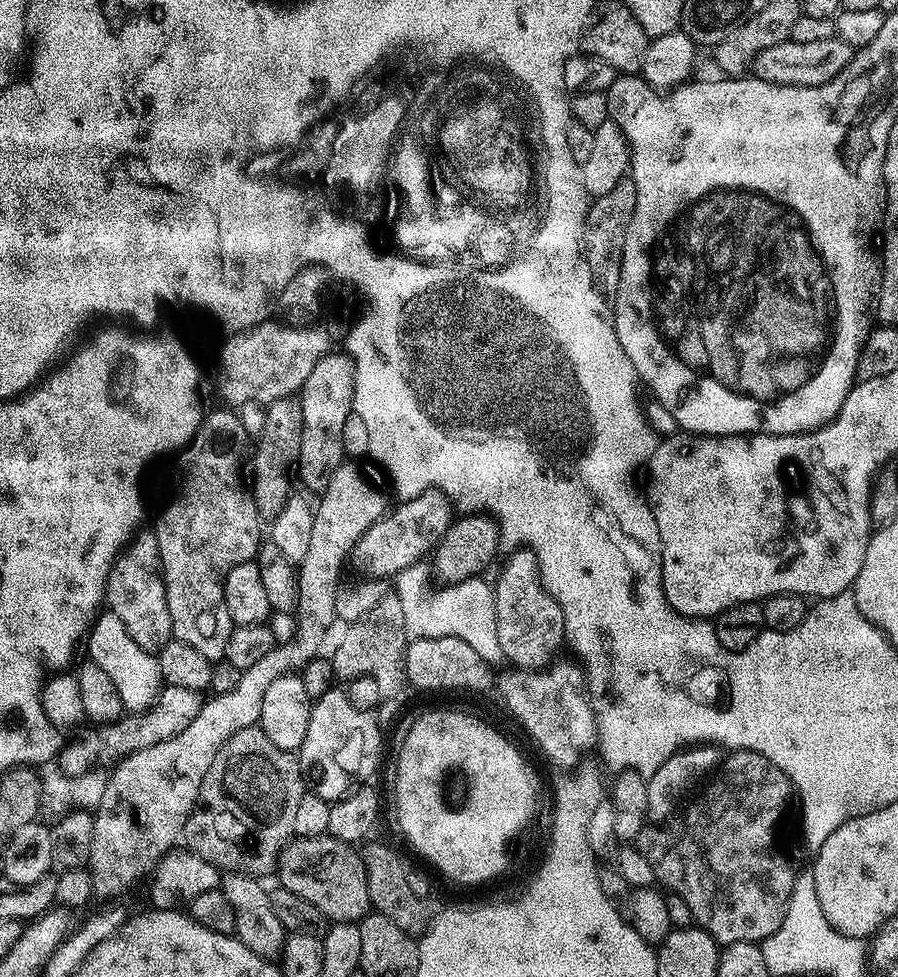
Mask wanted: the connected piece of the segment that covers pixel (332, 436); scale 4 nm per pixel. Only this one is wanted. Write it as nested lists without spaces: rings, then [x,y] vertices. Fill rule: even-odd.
[[[345,355],[323,356],[310,376],[301,386],[298,399],[302,406],[302,450],[298,461],[300,480],[309,488],[309,493],[323,493],[328,484],[328,477],[344,463],[346,453],[342,446],[342,426],[346,426],[346,418],[353,415],[352,406],[352,374],[353,365]]]

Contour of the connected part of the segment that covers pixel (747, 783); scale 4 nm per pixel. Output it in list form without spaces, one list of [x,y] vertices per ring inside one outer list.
[[[736,750],[729,756],[732,757],[729,760],[727,757],[707,781],[708,789],[701,794],[700,801],[689,806],[684,825],[677,830],[676,836],[667,832],[664,826],[645,826],[634,841],[635,847],[653,867],[656,880],[664,883],[663,887],[668,892],[685,900],[686,906],[690,906],[693,921],[721,946],[734,942],[755,944],[770,938],[770,934],[782,926],[782,918],[786,918],[790,894],[797,878],[797,873],[792,872],[787,858],[776,845],[776,827],[788,808],[788,799],[794,796],[787,774],[757,752]]]

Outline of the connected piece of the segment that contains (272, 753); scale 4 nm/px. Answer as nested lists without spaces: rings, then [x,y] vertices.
[[[247,728],[246,730],[238,730],[238,734],[234,734],[234,738],[230,738],[220,750],[217,757],[214,758],[210,770],[206,774],[206,778],[200,787],[200,799],[196,808],[190,814],[190,818],[184,827],[182,837],[183,843],[194,854],[198,854],[202,858],[206,858],[206,862],[210,862],[214,867],[223,870],[225,873],[241,872],[247,876],[255,876],[264,878],[264,875],[275,873],[276,865],[280,862],[280,851],[288,844],[289,840],[294,836],[294,818],[298,815],[298,802],[302,802],[306,791],[306,781],[303,771],[300,767],[300,761],[293,753],[286,750],[278,750],[278,746],[274,746],[274,742],[270,742],[270,738],[266,738],[264,731],[259,728]]]

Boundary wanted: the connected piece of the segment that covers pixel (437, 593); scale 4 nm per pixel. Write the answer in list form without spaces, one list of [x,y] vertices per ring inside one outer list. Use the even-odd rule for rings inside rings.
[[[425,561],[407,567],[394,578],[394,592],[399,596],[404,611],[407,639],[429,640],[434,637],[457,637],[477,651],[489,664],[503,661],[498,641],[497,611],[494,610],[495,589],[481,577],[472,577],[462,583],[447,583],[438,588],[431,582],[434,574]]]

